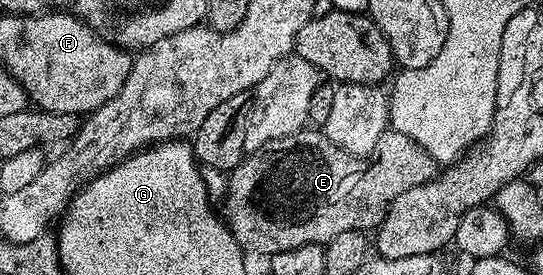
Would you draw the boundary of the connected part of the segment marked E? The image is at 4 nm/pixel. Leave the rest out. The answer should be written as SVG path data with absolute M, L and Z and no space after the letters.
M306 128L291 136L283 136L270 142L267 148L246 153L241 162L228 175L229 190L224 198L224 221L235 236L238 247L257 254L272 256L291 248L303 248L303 244L320 246L329 242L339 232L376 231L387 216L391 204L407 188L427 184L438 173L438 163L415 140L403 136L403 132L387 129L368 156L343 152L317 128Z

